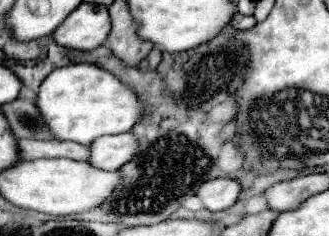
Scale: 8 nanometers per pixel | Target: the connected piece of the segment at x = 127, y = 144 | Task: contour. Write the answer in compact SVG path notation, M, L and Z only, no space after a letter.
M115 134L115 136L101 136L89 146L89 164L99 170L119 170L129 158L133 156L133 150L137 150L135 138L127 134Z

